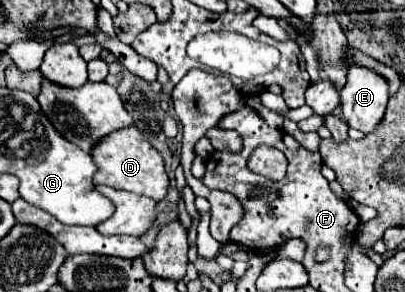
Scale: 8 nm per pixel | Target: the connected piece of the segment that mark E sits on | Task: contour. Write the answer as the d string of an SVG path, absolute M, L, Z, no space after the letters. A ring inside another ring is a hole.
M349 67L347 85L341 91L341 109L349 127L359 129L363 133L371 133L375 125L383 119L387 101L389 101L389 85L385 77L377 75L375 71L369 71L367 67Z

